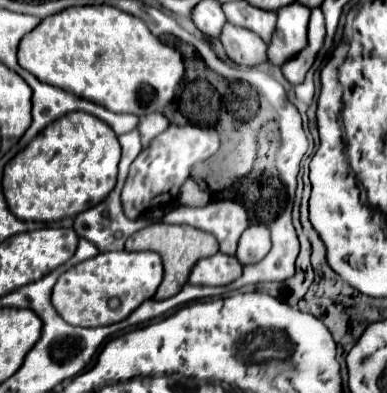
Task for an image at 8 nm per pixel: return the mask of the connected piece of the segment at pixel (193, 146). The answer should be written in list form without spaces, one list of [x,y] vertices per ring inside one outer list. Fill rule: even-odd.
[[[171,125],[165,133],[157,135],[153,143],[147,149],[143,149],[137,155],[137,159],[131,163],[131,171],[121,193],[121,205],[125,217],[137,219],[141,213],[149,209],[171,205],[177,199],[181,185],[187,181],[189,169],[197,161],[209,159],[217,151],[217,147],[219,147],[219,137],[213,129],[201,129],[193,125],[185,127]]]

